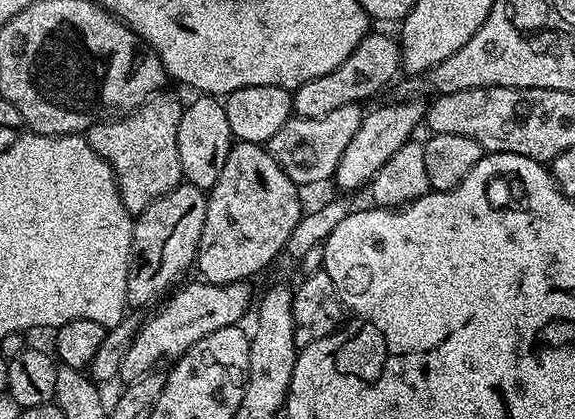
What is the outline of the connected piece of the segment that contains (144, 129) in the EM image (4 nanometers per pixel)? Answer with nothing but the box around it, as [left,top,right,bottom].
[83,91,183,215]

